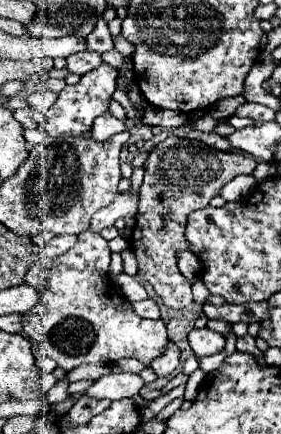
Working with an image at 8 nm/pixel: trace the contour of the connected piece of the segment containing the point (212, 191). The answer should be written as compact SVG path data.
M166 137L158 143L144 163L144 183L140 187L138 213L134 217L130 251L138 261L138 279L148 281L162 297L166 307L182 309L192 303L192 289L178 269L178 253L190 249L186 241L186 223L192 211L204 209L208 201L220 195L220 189L236 175L250 175L256 169L256 159L242 153L216 151L200 141Z

